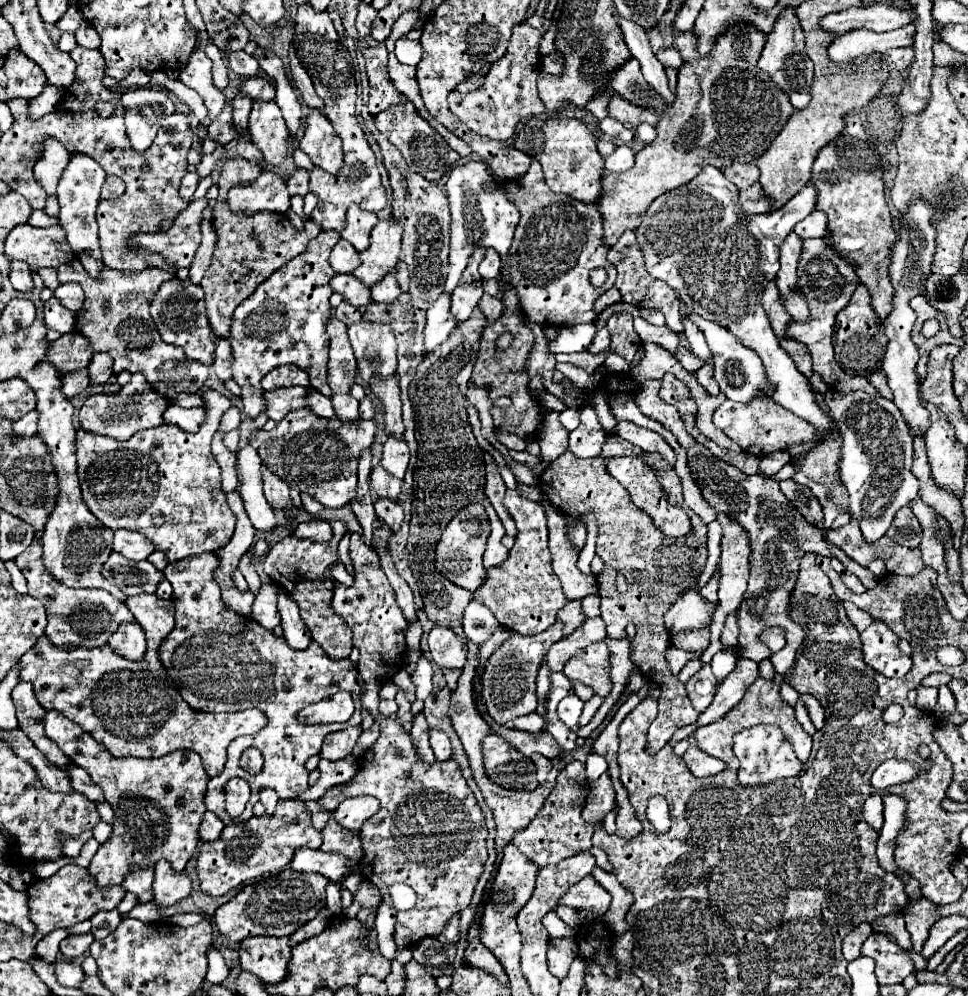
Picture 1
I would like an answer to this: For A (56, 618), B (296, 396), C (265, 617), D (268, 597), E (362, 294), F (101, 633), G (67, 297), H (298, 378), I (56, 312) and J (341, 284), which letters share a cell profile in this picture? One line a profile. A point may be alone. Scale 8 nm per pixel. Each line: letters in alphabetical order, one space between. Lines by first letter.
A F
B
C D
E J
G
H
I

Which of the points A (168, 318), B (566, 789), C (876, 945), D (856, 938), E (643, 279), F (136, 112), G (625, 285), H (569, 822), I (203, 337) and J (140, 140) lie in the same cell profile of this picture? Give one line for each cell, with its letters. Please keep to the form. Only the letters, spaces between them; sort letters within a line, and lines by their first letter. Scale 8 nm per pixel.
A I
B H
C
D
E G
F J

